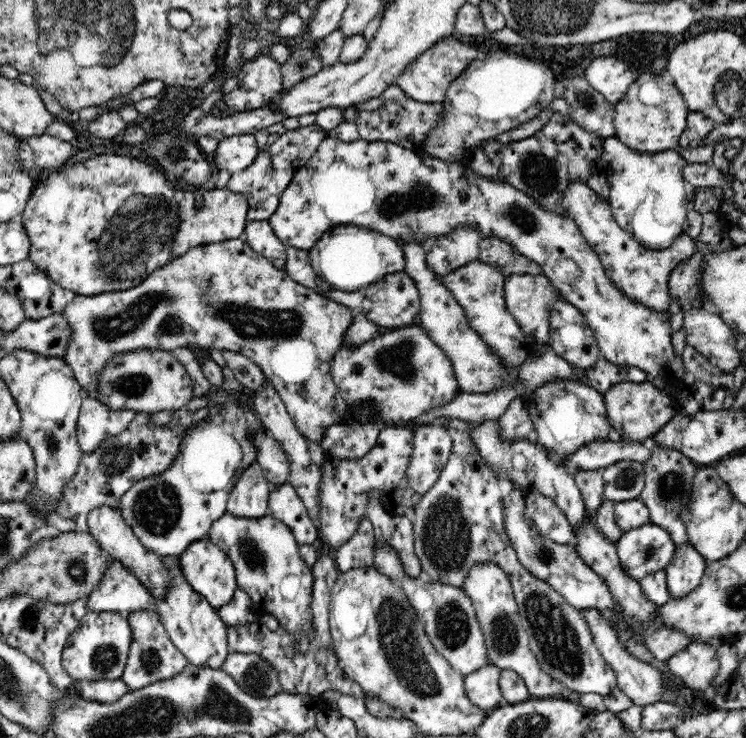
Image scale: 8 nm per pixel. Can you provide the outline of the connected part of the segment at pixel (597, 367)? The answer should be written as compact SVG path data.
M603 356L598 359L598 362L592 368L586 369L586 374L586 384L601 393L605 393L618 383L628 381L642 383L652 379L638 368L614 365Z

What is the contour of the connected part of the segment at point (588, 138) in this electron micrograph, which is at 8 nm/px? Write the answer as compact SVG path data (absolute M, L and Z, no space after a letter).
M566 98L554 99L551 107L553 113L549 121L534 135L506 144L488 138L476 147L480 147L494 163L499 179L504 183L532 197L542 209L566 217L566 209L561 205L563 194L571 182L586 183L592 172L600 167L603 137L580 128L574 122Z

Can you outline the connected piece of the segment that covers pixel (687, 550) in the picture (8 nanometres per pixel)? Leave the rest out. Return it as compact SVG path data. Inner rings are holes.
M688 542L675 549L674 557L664 573L670 599L690 594L699 584L708 562Z

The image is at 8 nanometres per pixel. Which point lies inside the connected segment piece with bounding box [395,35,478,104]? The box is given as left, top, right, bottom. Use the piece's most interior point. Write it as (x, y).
(427, 78)

